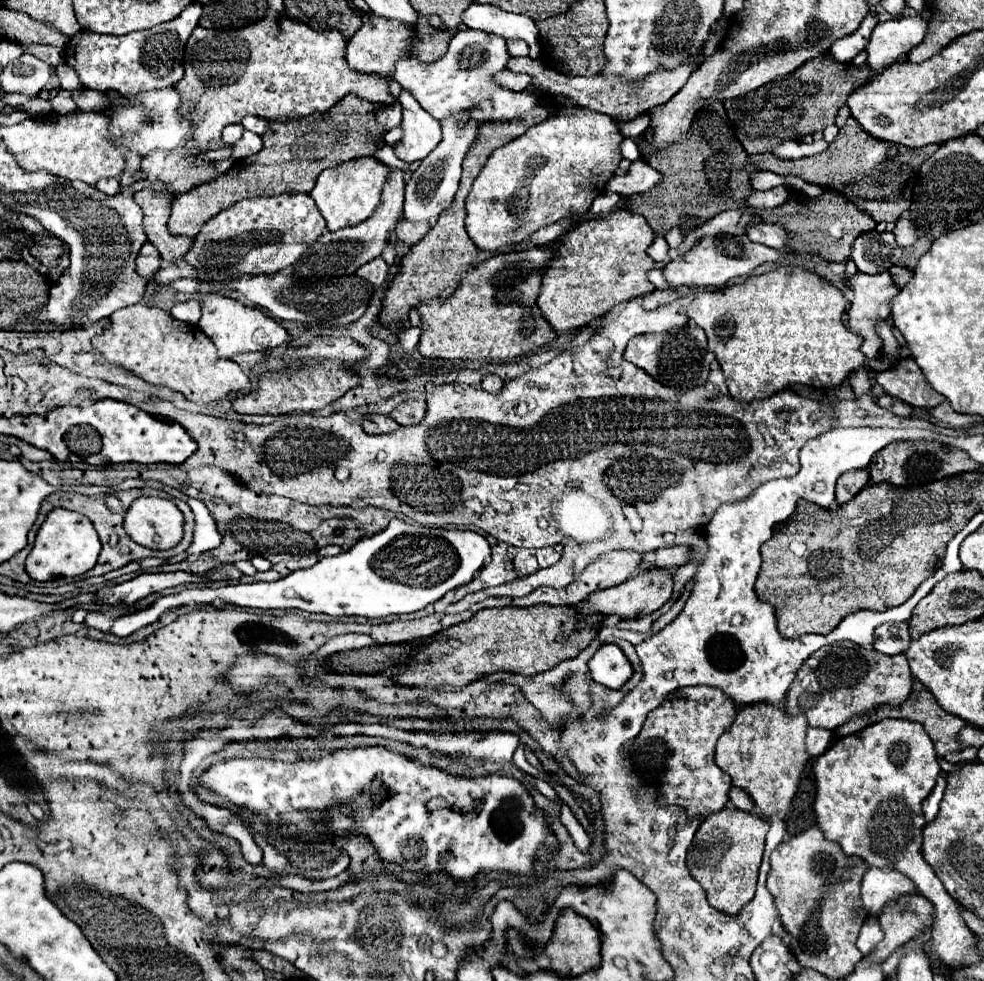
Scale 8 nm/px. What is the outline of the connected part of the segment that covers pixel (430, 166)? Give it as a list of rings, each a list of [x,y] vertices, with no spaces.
[[[467,109],[467,113],[457,113],[457,117],[453,113],[441,119],[441,131],[443,131],[441,143],[421,161],[421,165],[417,167],[417,171],[411,175],[411,179],[405,185],[405,205],[403,205],[405,219],[427,221],[433,225],[437,217],[441,215],[441,211],[445,211],[451,205],[459,187],[459,179],[461,179],[461,163],[477,141],[479,123],[477,123],[475,111],[477,109]]]

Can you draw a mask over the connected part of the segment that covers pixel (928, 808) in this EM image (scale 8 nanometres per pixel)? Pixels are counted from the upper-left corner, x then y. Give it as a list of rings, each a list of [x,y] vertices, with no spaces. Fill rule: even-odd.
[[[937,777],[937,785],[933,787],[933,791],[929,793],[929,797],[923,801],[923,815],[925,815],[925,821],[933,821],[937,811],[939,811],[939,803],[941,803],[941,797],[943,797],[943,789],[945,789],[945,779],[943,777]]]

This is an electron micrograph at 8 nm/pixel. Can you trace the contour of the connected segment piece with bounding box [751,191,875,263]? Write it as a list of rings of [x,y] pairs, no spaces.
[[[825,191],[819,199],[811,199],[807,195],[791,195],[789,201],[771,211],[751,211],[759,215],[765,223],[777,223],[789,231],[787,247],[793,251],[809,251],[819,257],[835,263],[847,263],[851,257],[853,241],[865,233],[875,229],[875,221],[867,217],[863,211],[855,209],[851,201],[835,191]]]

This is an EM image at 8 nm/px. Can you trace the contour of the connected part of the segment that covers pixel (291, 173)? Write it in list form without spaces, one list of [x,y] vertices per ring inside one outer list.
[[[345,97],[325,113],[313,113],[287,123],[271,121],[271,131],[263,135],[263,149],[257,155],[237,159],[231,169],[215,181],[203,183],[173,199],[167,225],[169,233],[195,237],[203,223],[241,199],[279,193],[309,193],[321,171],[357,157],[373,155],[377,145],[367,135],[371,133],[373,137],[383,139],[383,129],[371,117],[375,107],[379,107],[379,103],[369,103],[359,97]]]

